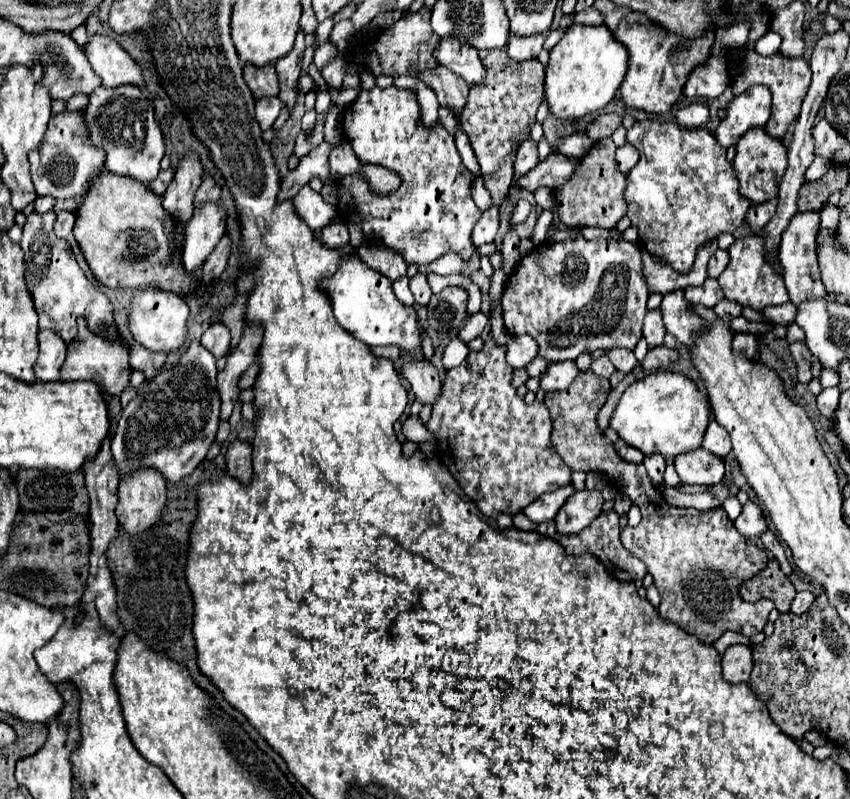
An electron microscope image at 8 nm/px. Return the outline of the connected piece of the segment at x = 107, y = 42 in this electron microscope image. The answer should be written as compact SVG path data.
M91 36L85 54L91 62L91 68L97 76L101 76L105 88L117 88L123 84L139 86L143 96L149 98L141 66L117 44L111 36Z

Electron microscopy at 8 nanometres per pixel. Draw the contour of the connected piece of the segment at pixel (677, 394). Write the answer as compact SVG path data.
M665 370L645 374L643 380L633 382L623 392L611 416L611 426L621 440L647 456L661 454L665 458L675 458L681 452L701 448L709 422L711 404L707 394L703 394L687 376Z

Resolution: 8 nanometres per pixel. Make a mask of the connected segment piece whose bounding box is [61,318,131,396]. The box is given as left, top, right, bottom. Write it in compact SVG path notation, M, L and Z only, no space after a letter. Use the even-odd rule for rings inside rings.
M79 320L79 338L69 344L67 360L61 368L61 380L93 380L107 388L111 396L119 396L123 388L129 386L129 348L125 342L107 342L103 336L95 336L85 326L85 320Z

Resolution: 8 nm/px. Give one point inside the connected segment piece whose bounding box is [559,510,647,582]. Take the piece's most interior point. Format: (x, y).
(601, 538)

